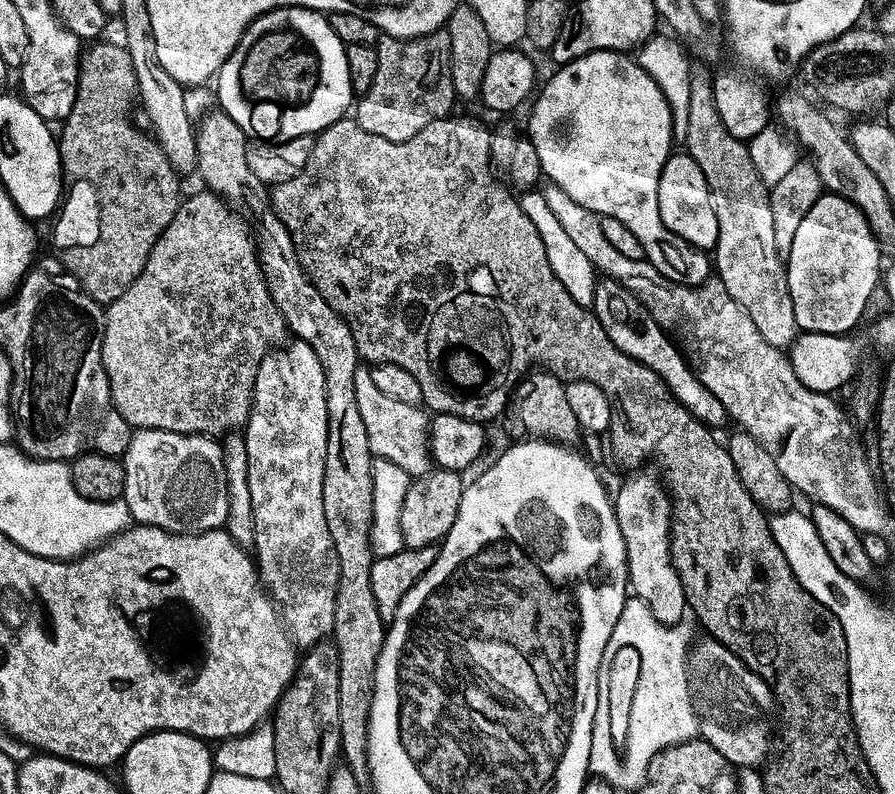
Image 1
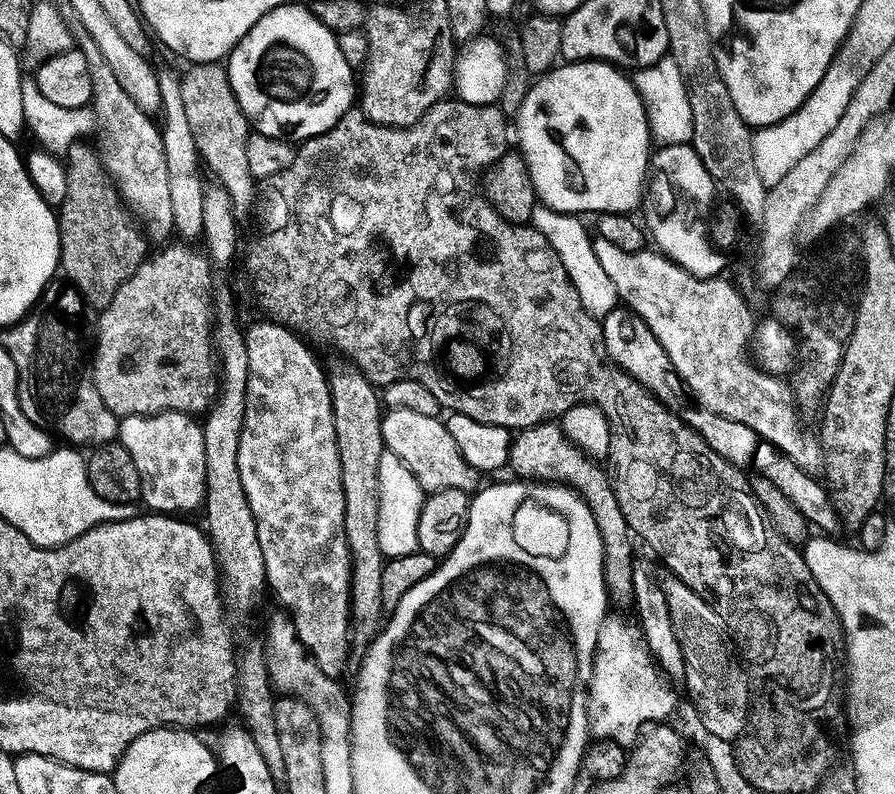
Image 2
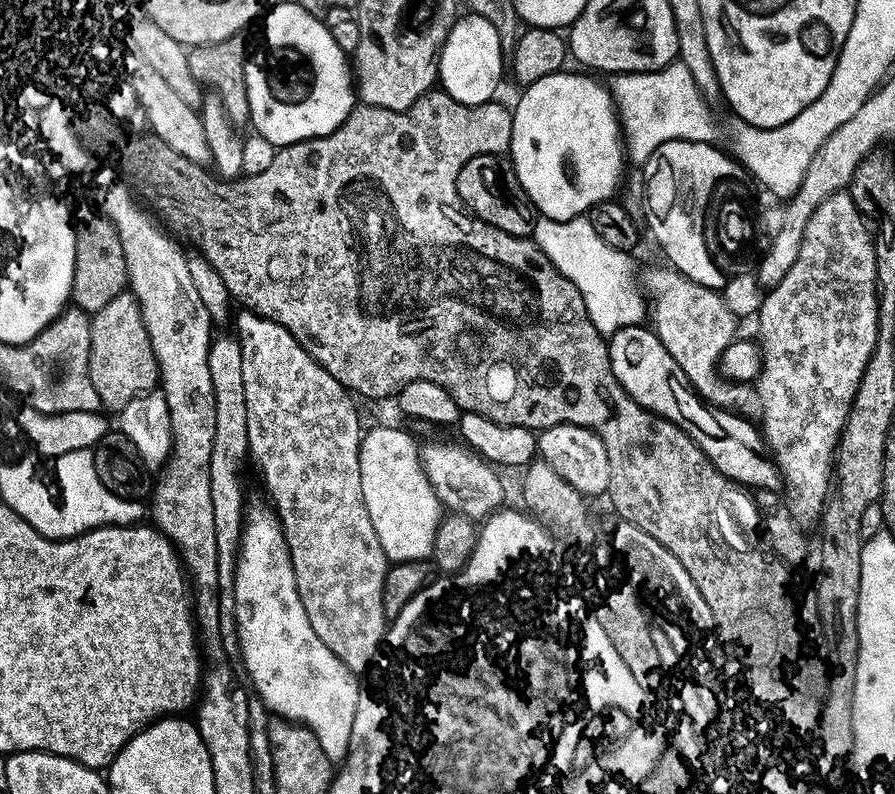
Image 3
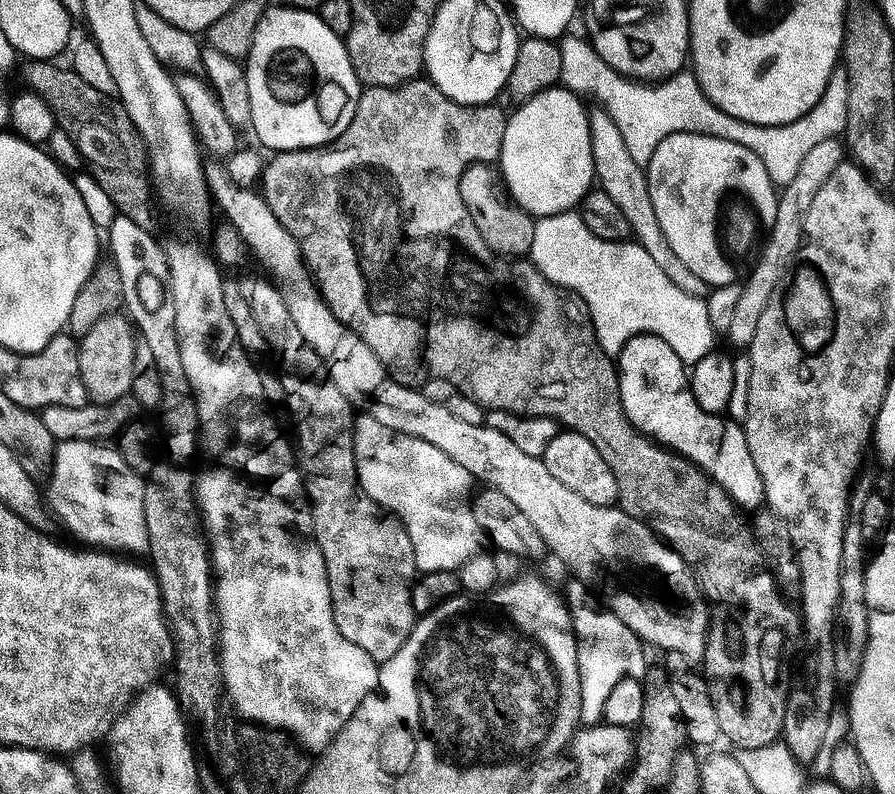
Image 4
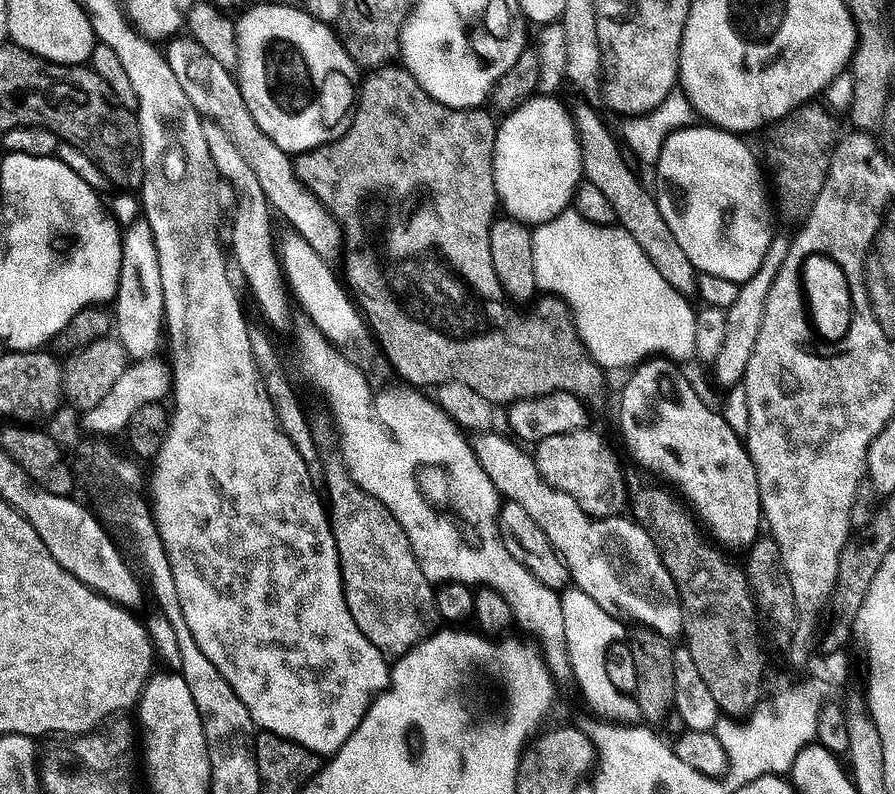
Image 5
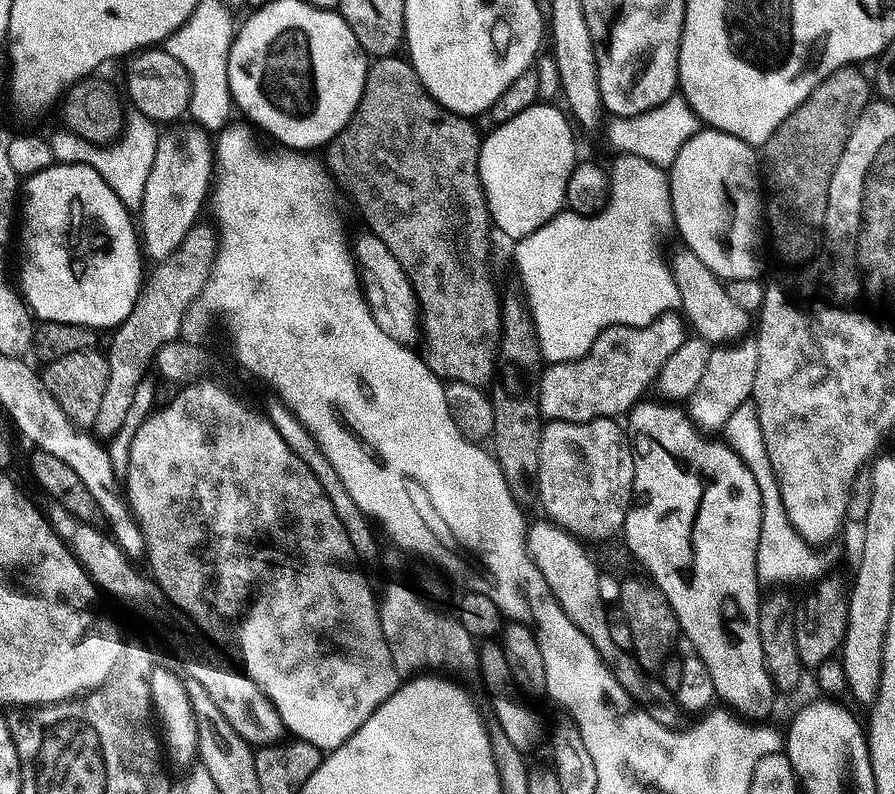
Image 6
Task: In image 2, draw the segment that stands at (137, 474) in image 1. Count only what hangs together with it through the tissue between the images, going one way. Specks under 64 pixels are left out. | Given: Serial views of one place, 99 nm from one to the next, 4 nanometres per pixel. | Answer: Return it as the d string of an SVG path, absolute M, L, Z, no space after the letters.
M185 412L126 416L120 421L119 443L130 450L142 482L140 500L152 514L198 513L207 498L206 438L203 427Z

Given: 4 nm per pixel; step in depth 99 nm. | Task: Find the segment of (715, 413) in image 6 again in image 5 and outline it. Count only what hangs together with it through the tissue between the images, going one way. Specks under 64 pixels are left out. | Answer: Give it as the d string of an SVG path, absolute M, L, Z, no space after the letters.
M773 237L770 250L767 251L758 274L744 285L741 285L738 301L734 302L734 306L727 309L726 335L722 348L712 364L712 369L714 369L719 384L724 386L723 389L729 390L743 381L745 372L749 368L750 358L753 357L754 346L757 345L758 334L761 333L762 322L765 318L765 304L768 301L769 292L785 264L786 258L789 257L790 248L791 239L789 237Z

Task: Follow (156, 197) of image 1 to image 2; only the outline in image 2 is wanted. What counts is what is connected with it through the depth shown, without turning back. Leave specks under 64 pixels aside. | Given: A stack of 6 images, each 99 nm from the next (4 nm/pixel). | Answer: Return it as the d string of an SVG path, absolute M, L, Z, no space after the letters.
M76 144L66 157L66 198L58 208L62 242L60 267L63 275L68 275L67 283L81 293L89 306L103 310L144 265L150 255L150 240L132 215L132 209L120 197L116 181L104 169L99 151L90 144Z

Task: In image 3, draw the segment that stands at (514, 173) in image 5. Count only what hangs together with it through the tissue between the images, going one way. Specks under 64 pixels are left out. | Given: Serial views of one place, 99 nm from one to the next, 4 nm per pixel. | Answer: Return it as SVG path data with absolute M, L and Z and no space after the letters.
M565 70L550 78L542 78L542 82L527 85L512 117L514 138L510 159L537 213L543 219L554 222L570 222L587 217L598 205L609 203L620 188L626 165L626 141L611 91L605 85L603 88L598 81L591 80L596 79L591 75L571 76L570 73Z

